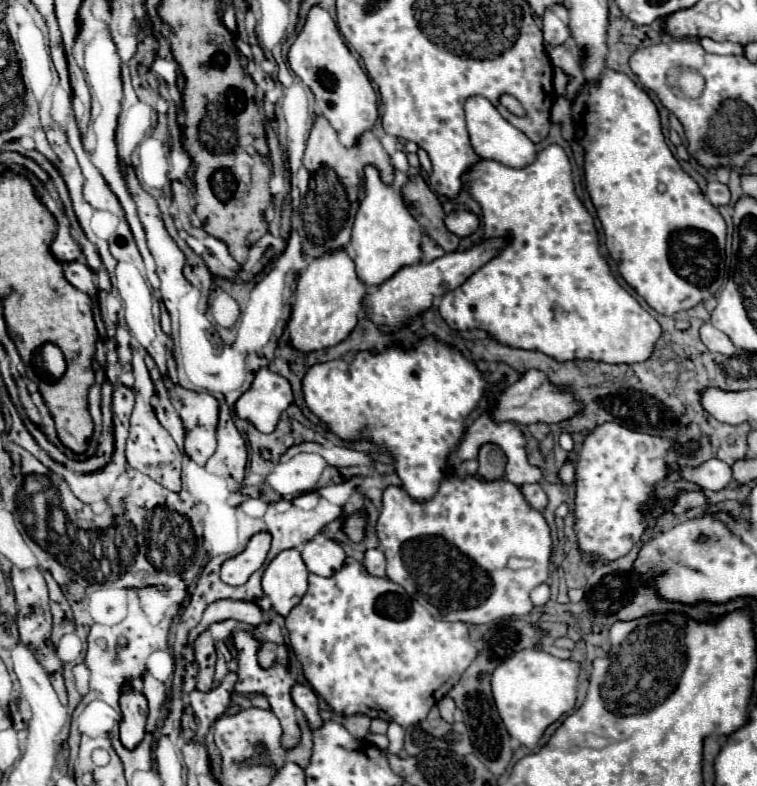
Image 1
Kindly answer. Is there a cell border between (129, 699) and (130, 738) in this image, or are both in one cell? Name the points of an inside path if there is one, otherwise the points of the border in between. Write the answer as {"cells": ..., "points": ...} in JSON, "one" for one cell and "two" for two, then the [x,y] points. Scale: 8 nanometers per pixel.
{"cells":"one","points":[[131,719]]}

